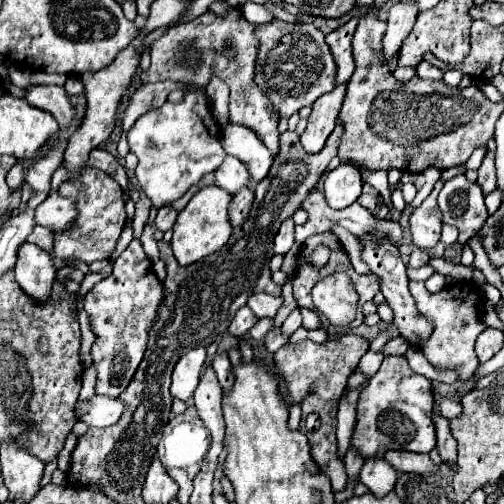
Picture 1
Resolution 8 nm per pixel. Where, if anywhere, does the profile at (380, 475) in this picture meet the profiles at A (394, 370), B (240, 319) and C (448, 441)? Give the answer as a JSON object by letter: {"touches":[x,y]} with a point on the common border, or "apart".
{"A":{"touches":[374,457]},"B":"apart","C":"apart"}

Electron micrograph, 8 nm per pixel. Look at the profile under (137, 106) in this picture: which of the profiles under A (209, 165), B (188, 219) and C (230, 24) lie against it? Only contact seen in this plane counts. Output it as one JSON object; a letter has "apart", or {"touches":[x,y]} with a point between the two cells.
{"A":{"touches":[143,114]},"B":"apart","C":{"touches":[165,80]}}

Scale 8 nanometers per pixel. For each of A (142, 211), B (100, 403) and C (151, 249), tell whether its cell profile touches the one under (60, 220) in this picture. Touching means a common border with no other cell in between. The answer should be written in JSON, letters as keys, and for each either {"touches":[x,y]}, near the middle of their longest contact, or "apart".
{"A":"apart","B":"apart","C":"apart"}

